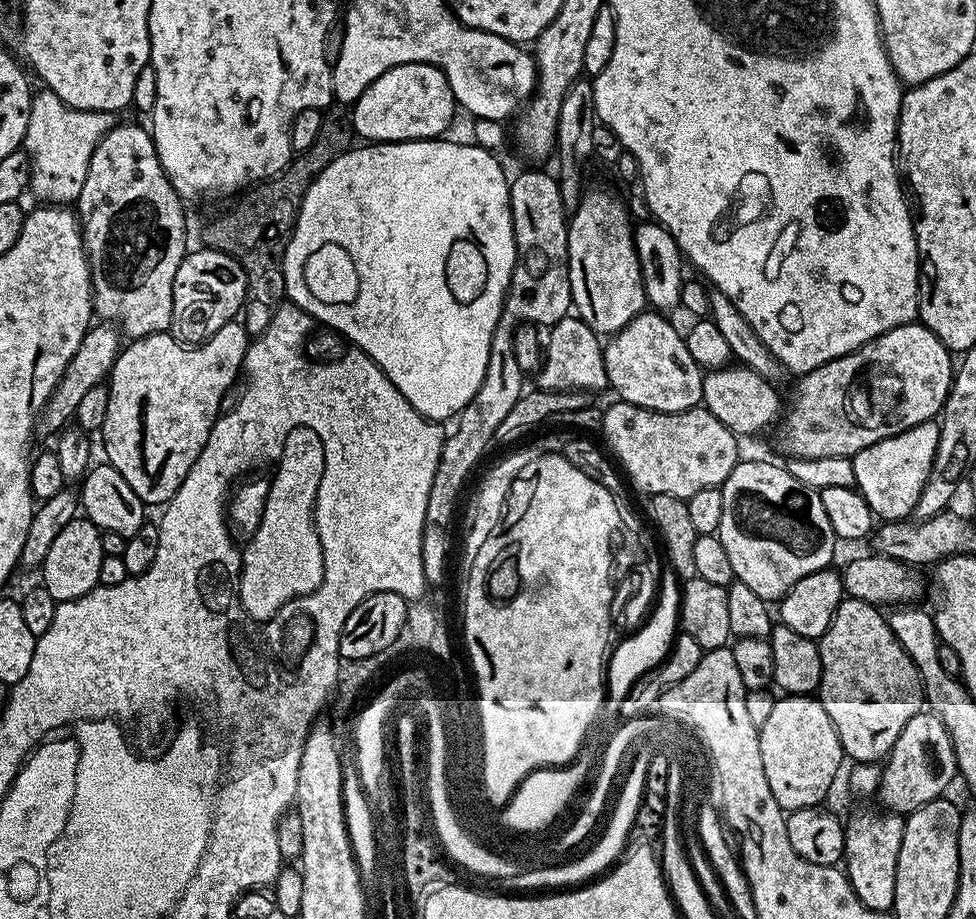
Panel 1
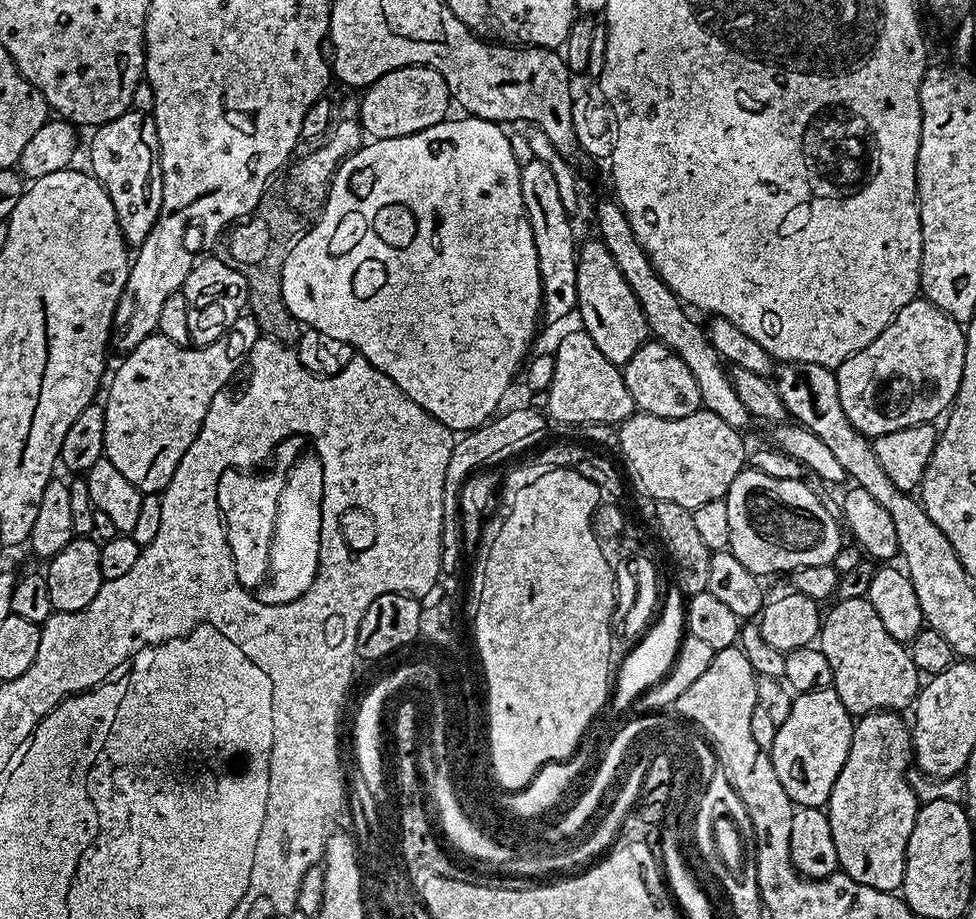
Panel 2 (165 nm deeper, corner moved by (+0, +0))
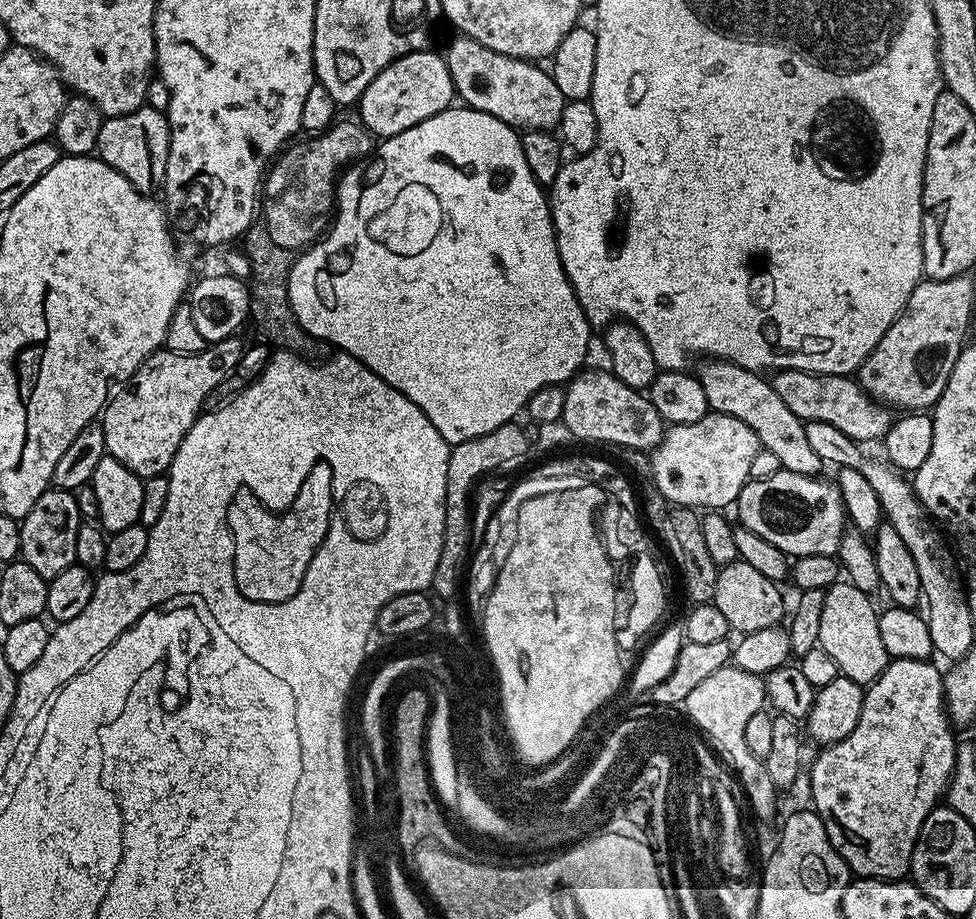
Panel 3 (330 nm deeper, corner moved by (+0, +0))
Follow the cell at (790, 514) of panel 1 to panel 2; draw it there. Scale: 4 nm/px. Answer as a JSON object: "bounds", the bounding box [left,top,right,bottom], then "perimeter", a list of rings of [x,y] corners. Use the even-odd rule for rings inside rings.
{"bounds":[726,467,842,578],"perimeter":[[[745,467],[730,482],[726,511],[730,514],[728,548],[756,576],[767,578],[775,572],[791,574],[797,568],[833,563],[842,545],[842,528],[828,508],[804,485],[803,479],[779,480]]]}

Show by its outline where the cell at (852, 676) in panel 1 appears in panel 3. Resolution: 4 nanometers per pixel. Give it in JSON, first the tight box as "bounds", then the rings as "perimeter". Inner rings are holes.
{"bounds":[818,582,890,686],"perimeter":[[[837,582],[824,593],[822,602],[822,622],[818,622],[818,647],[826,650],[830,658],[838,666],[840,675],[858,682],[862,686],[873,684],[882,674],[882,670],[888,663],[890,657],[886,654],[886,646],[882,646],[882,633],[878,631],[878,608],[872,605],[873,597],[869,593],[858,590],[851,582]]]}

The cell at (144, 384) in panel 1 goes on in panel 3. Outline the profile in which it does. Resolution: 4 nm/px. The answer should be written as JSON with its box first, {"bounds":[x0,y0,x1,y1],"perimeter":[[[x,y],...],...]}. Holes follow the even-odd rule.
{"bounds":[102,335,244,477],"perimeter":[[[235,335],[217,340],[197,356],[167,350],[150,353],[126,386],[104,406],[102,425],[107,455],[118,458],[138,477],[165,475],[174,462],[174,454],[178,454],[178,446],[182,446],[182,438],[205,411],[208,395],[239,366],[244,356],[240,339]]]}

